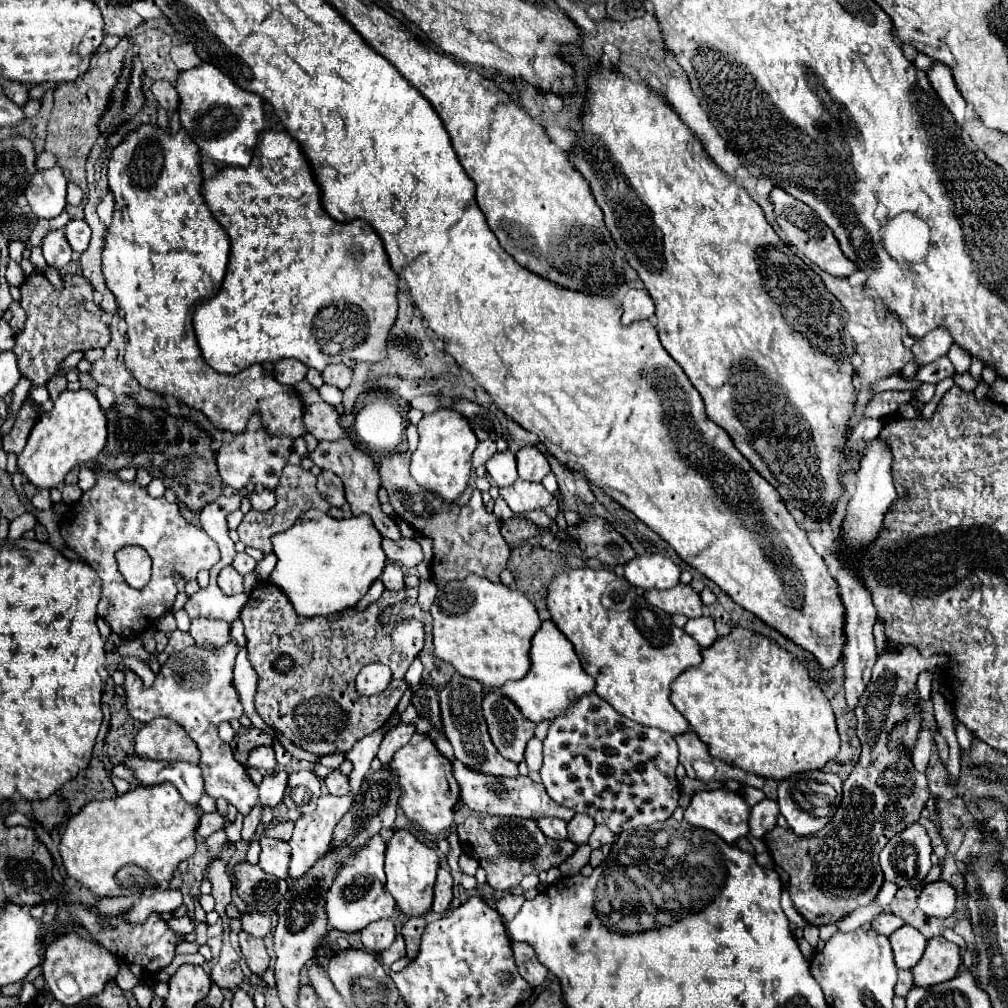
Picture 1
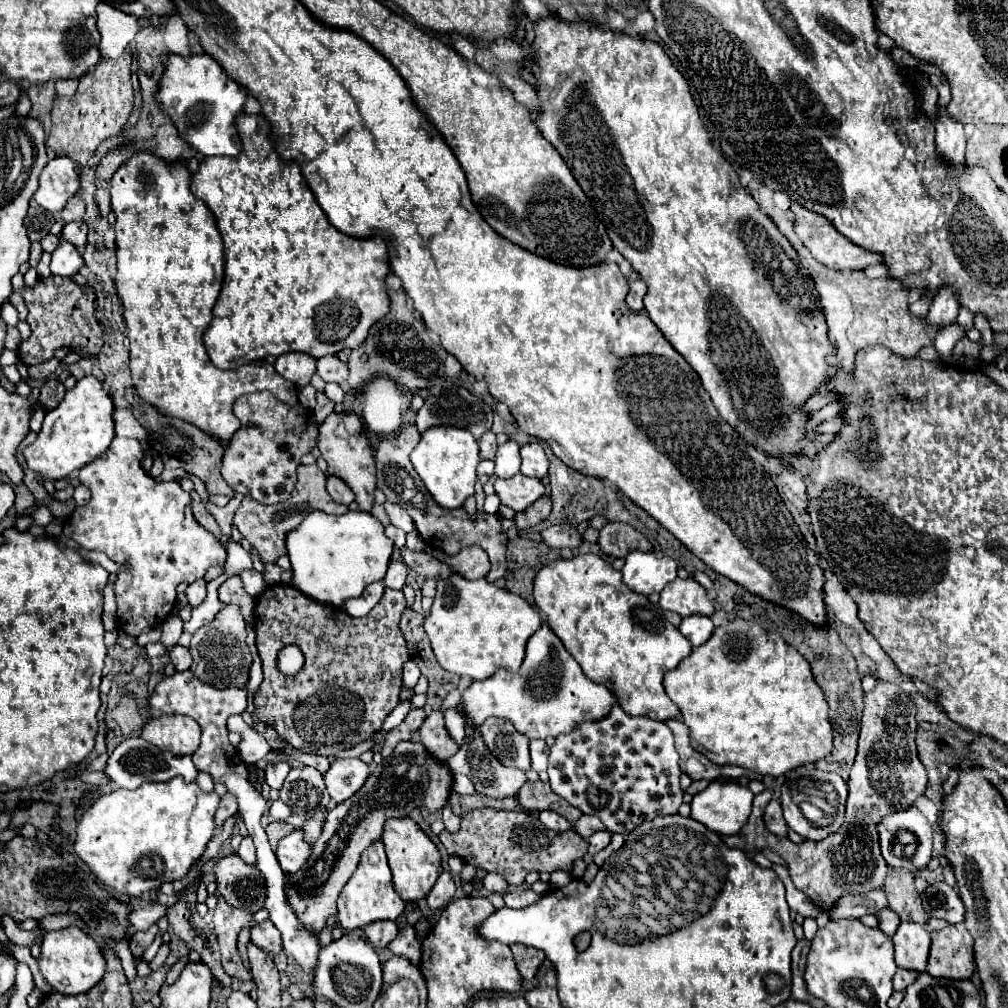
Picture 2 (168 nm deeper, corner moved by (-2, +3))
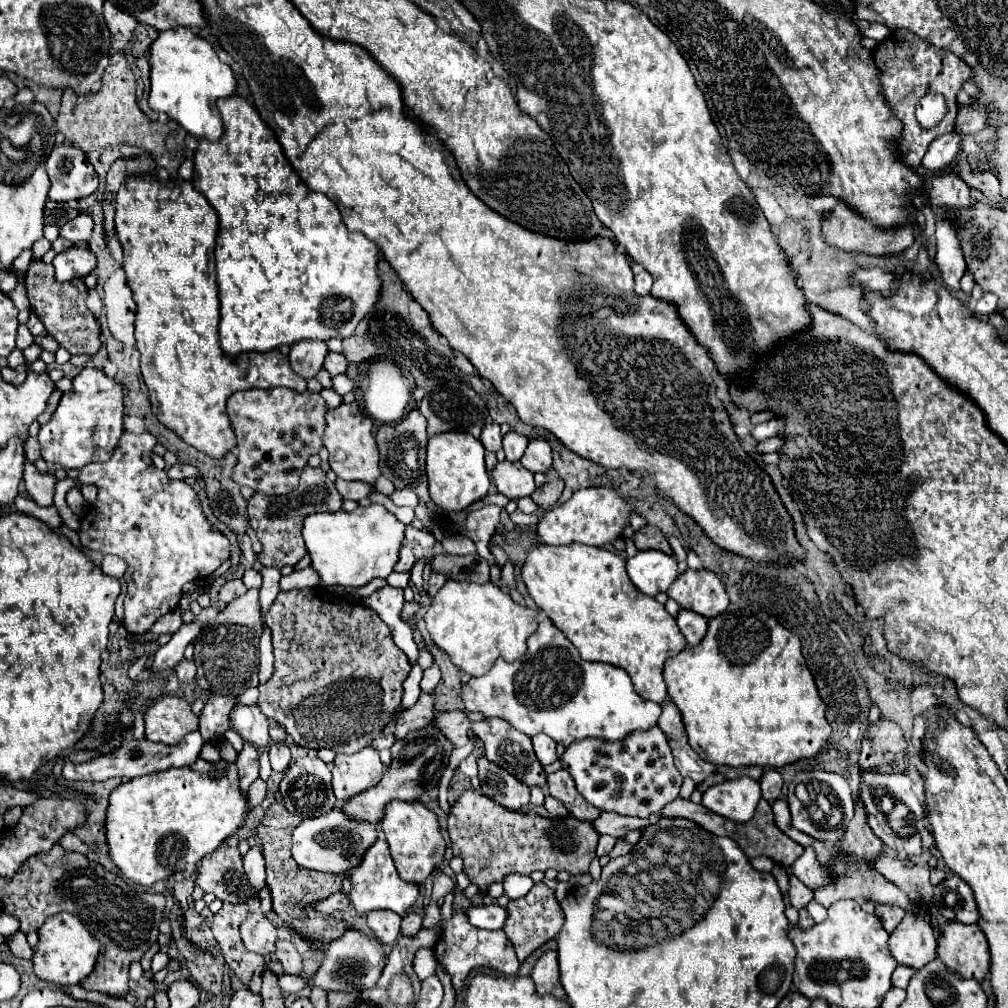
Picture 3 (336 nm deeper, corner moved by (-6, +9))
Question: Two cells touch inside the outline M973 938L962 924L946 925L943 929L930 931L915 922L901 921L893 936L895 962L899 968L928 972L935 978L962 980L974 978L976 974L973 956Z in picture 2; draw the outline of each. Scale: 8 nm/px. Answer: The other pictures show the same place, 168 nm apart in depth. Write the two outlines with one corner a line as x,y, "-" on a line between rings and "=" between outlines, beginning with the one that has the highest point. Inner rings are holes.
901,921
893,936
895,962
899,968
924,972
931,945
930,929
915,922
=
962,924
930,931
931,945
925,971
935,978
962,980
976,974
973,938

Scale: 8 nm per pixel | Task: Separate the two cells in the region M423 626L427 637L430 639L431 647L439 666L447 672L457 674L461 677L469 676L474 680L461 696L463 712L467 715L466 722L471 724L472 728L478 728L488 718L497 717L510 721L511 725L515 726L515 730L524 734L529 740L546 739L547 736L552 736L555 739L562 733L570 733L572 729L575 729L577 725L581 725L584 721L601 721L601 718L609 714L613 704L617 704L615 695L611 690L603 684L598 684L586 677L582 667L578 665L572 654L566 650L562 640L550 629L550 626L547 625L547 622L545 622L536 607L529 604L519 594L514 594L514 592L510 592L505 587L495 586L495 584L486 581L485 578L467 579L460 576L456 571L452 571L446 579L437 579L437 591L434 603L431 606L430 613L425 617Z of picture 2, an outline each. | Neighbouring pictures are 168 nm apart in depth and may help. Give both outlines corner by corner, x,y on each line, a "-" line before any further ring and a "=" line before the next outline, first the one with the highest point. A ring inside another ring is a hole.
452,571
446,579
437,579
434,603
423,626
443,670
480,681
500,669
517,672
530,636
543,621
539,610
519,594
495,586
485,578
467,579
=
545,620
543,621
542,626
534,632
534,635
530,636
527,643
525,658
517,672
511,673
507,670
500,669
494,674
494,676
491,676
486,680
473,681
471,686
469,686
469,688
464,690
462,693
461,700
463,712
467,715
466,722
471,724
472,728
478,728
481,724
483,724
483,722
485,722
485,720
491,717
503,718
510,721
511,725
515,726
515,730
518,730
519,733
524,734
524,736
526,736
529,740
546,739
547,736
552,736
555,739
562,733
570,733
572,729
575,729
577,725
581,725
584,721
601,721
601,718
604,718
609,714
613,704
617,704
615,695
611,692
611,690
606,688
603,684
598,684
586,677
586,674
583,673
582,667
578,665
578,662
576,662
576,659
572,656
572,654
566,650
562,640
554,634
554,631
550,629
550,626
547,625

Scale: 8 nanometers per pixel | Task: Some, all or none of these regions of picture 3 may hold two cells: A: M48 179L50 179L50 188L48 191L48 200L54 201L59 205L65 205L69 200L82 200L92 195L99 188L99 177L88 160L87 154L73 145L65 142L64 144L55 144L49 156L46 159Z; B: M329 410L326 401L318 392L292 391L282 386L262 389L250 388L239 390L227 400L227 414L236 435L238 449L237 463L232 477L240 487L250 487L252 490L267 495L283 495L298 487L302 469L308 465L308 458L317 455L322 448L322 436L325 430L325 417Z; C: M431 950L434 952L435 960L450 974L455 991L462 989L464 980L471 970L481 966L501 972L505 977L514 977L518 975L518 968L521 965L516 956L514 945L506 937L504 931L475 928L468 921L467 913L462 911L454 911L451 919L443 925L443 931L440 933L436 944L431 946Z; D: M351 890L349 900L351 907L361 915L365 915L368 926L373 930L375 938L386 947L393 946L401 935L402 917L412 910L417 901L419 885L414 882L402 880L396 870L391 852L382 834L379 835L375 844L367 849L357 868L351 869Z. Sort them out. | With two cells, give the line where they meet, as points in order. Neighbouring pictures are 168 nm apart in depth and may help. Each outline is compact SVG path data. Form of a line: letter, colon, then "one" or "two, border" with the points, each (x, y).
A: one
B: one
C: one
D: two, border (365, 915), (371, 910), (390, 910), (401, 917)

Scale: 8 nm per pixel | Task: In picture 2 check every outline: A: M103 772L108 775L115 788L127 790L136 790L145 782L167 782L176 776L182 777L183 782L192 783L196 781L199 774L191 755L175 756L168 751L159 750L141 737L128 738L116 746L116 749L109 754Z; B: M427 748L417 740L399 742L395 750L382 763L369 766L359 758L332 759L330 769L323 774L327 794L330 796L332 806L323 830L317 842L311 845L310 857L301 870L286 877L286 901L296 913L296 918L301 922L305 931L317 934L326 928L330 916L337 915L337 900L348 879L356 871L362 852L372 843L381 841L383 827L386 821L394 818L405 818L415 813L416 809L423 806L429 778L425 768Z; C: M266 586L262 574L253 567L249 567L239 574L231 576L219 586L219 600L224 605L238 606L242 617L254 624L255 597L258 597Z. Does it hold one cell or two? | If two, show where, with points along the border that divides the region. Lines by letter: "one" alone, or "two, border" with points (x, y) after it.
A: one
B: two, border (370, 766), (368, 775), (362, 785), (343, 801), (332, 804)
C: two, border (239, 574), (243, 589), (254, 597)

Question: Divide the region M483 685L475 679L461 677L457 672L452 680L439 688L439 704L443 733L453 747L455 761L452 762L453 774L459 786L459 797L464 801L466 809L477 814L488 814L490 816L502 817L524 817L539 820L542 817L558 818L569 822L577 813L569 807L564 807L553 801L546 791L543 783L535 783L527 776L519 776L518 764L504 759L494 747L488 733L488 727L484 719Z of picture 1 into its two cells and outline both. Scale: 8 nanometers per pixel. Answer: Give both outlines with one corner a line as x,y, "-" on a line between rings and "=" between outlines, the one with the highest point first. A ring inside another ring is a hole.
457,672
452,680
439,688
439,704
443,733
453,747
455,760
473,772
501,778
519,776
518,764
504,759
494,747
484,719
483,685
475,679
461,677
=
455,760
452,762
453,774
459,786
459,797
464,801
466,809
477,814
502,817
524,817
539,820
542,817
558,818
569,822
577,813
569,807
564,807
553,801
543,783
535,783
527,776
516,778
501,778
473,772

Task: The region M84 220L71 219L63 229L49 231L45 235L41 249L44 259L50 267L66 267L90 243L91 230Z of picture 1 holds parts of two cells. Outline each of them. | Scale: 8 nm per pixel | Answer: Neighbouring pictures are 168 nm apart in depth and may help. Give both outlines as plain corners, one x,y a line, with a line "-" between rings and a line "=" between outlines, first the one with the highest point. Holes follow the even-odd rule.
71,219
68,224
63,227
66,240
73,249
74,255
78,256
85,252
90,243
91,230
88,223
84,220
=
63,229
49,231
44,237
41,249
46,263
59,270
75,258

